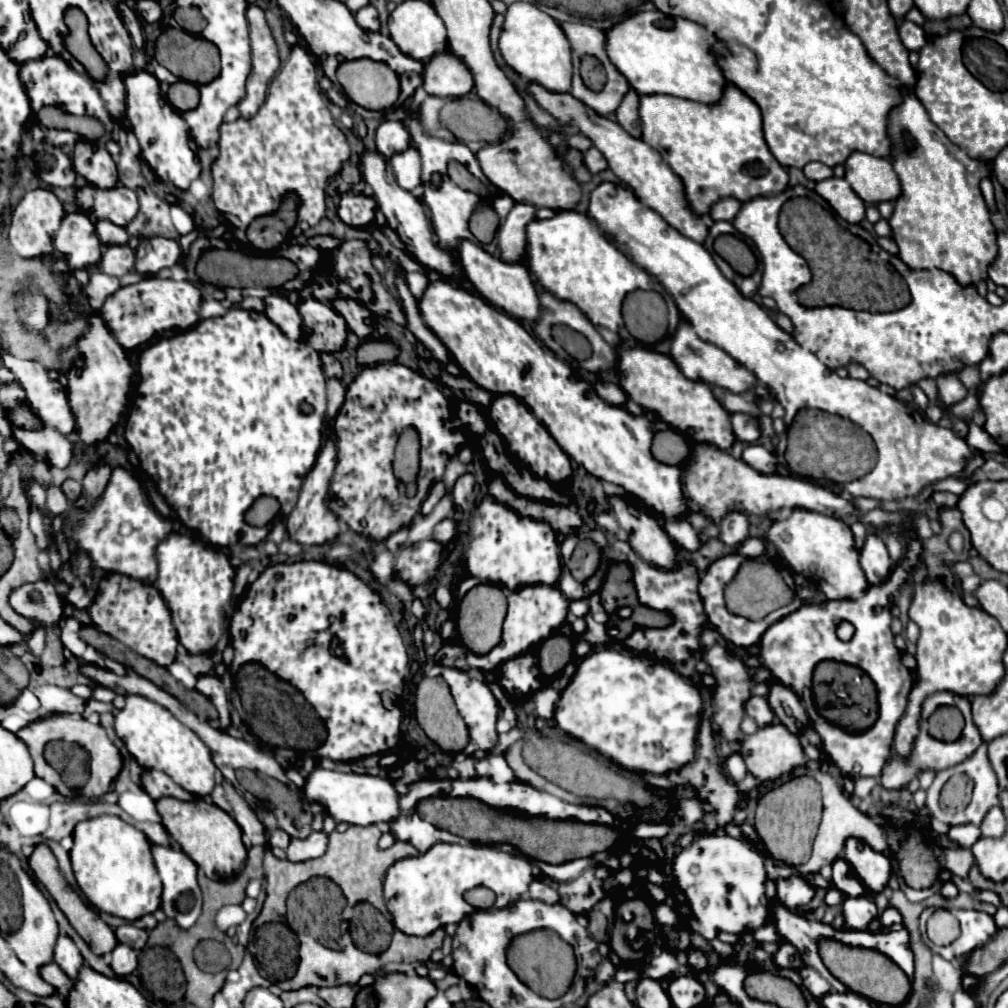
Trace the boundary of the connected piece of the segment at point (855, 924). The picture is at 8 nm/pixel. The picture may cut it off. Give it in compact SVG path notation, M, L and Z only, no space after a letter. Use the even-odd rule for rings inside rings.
M848 896L842 902L842 912L844 912L844 920L846 920L846 928L852 930L866 930L868 924L878 918L878 908L876 904L866 898L866 896Z

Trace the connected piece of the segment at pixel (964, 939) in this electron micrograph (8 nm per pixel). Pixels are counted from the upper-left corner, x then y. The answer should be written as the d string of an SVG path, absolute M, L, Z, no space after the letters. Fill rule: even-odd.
M952 910L952 914L960 920L960 936L948 944L948 946L936 946L932 942L926 942L926 946L950 960L950 962L956 962L960 960L964 954L972 954L974 950L982 948L986 942L990 942L994 938L994 934L998 932L998 926L994 922L992 916L988 916L986 912L978 912L978 910Z

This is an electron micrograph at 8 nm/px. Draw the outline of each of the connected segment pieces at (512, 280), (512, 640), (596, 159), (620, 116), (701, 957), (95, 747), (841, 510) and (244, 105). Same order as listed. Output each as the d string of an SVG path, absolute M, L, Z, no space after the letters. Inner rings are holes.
M460 240L458 258L460 258L462 268L466 270L468 280L476 286L476 290L486 300L490 300L490 304L502 308L504 312L508 312L510 316L514 316L518 320L534 322L540 316L538 294L536 294L536 288L530 280L530 272L522 262L504 262L498 256L486 252L480 244L470 242L470 240Z
M540 584L540 586L518 588L508 594L508 616L504 620L504 634L502 634L502 640L498 646L494 646L488 654L482 654L482 656L466 650L464 660L462 660L462 644L451 642L442 646L435 654L434 660L438 664L460 668L460 670L468 670L472 666L476 666L480 670L494 670L504 660L516 658L522 652L526 652L528 648L534 648L540 642L544 642L548 636L552 636L552 632L564 624L564 620L568 616L568 604L570 604L568 598L560 592L558 586Z
M590 148L590 150L586 150L584 152L584 164L588 166L588 170L592 172L592 174L598 174L600 170L604 170L604 168L608 168L608 162L606 162L606 158L602 156L602 152L598 150L598 148Z
M628 90L622 104L616 110L618 124L634 138L640 138L640 116L638 116L638 94L634 90Z
M691 948L687 952L688 964L697 971L703 970L708 966L706 955L697 949Z
M64 714L64 716L50 716L50 718L42 718L42 720L36 720L32 722L30 726L22 728L16 732L16 736L20 740L24 740L30 748L30 754L32 754L32 760L34 760L34 772L38 778L46 780L48 784L52 784L56 790L64 797L71 798L71 789L64 784L60 774L44 760L44 746L50 742L50 740L72 740L72 742L78 742L80 746L88 748L88 754L90 756L90 780L88 784L82 788L83 795L87 798L104 796L108 790L110 790L110 784L114 782L114 778L120 774L122 770L122 756L120 756L120 750L112 744L112 740L108 738L108 734L104 732L104 728L100 724L90 724L88 720L84 720L82 716L72 716L72 714Z
M696 444L694 460L688 460L684 474L684 494L688 500L696 502L710 520L720 522L730 510L742 510L746 514L766 514L778 508L804 508L814 510L834 518L856 518L860 510L852 500L842 498L840 494L830 492L824 486L818 486L806 478L798 476L780 476L780 474L762 474L744 464L744 460L732 458L726 452L720 452L712 444Z
M250 6L246 18L252 42L252 72L248 76L246 96L240 100L238 110L242 118L252 118L264 104L268 82L274 78L280 66L280 58L276 42L264 20L264 12L258 6Z

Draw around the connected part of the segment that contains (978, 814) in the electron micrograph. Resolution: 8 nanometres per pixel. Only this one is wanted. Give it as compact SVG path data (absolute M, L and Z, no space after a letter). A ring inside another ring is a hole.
M982 742L982 744L980 744L980 748L978 748L978 750L976 750L976 752L974 752L970 758L966 758L964 762L960 762L960 764L952 766L952 768L946 768L946 770L942 770L942 772L938 772L938 774L936 774L936 778L934 778L932 786L928 788L926 808L932 812L932 816L934 816L936 820L940 820L940 822L944 822L944 824L948 824L948 826L954 826L954 824L976 824L976 826L980 826L980 822L984 820L984 816L988 814L988 810L990 810L990 808L994 808L996 804L1000 804L1000 800L998 800L998 792L1000 792L1000 788L998 788L996 772L992 772L992 766L990 766L990 760L988 760L988 754L986 754L986 744ZM960 772L966 772L966 774L968 774L968 776L974 780L972 802L970 802L970 804L964 808L964 812L950 816L950 814L942 812L942 808L938 806L938 794L940 794L940 790L942 790L942 784L944 784L944 782L946 782L950 776L960 774Z

